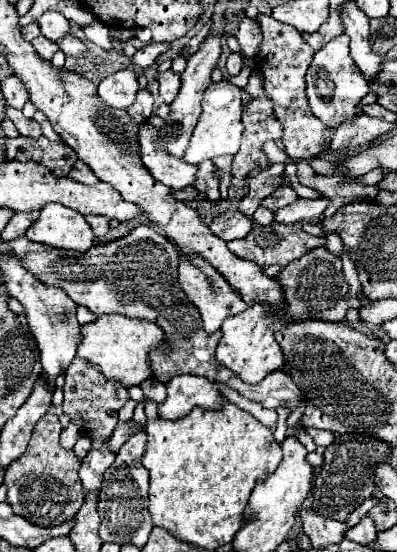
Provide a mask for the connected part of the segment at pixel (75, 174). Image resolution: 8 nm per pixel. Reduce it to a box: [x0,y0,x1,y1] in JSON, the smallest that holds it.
[69,161,99,185]

